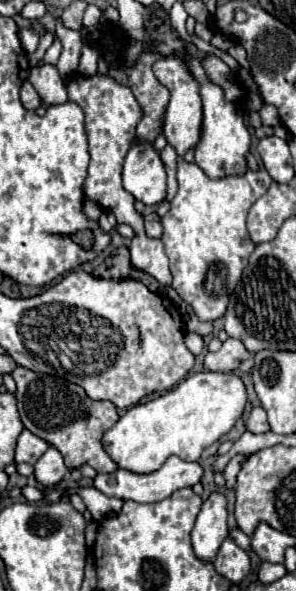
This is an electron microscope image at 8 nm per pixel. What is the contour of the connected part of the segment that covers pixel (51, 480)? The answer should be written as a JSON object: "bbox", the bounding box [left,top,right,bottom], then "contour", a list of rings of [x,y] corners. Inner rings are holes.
{"bbox":[35,446,67,486],"contour":[[[49,446],[49,450],[35,464],[35,478],[43,486],[55,486],[57,482],[61,482],[65,472],[67,472],[67,466],[63,462],[63,456],[53,446]]]}

